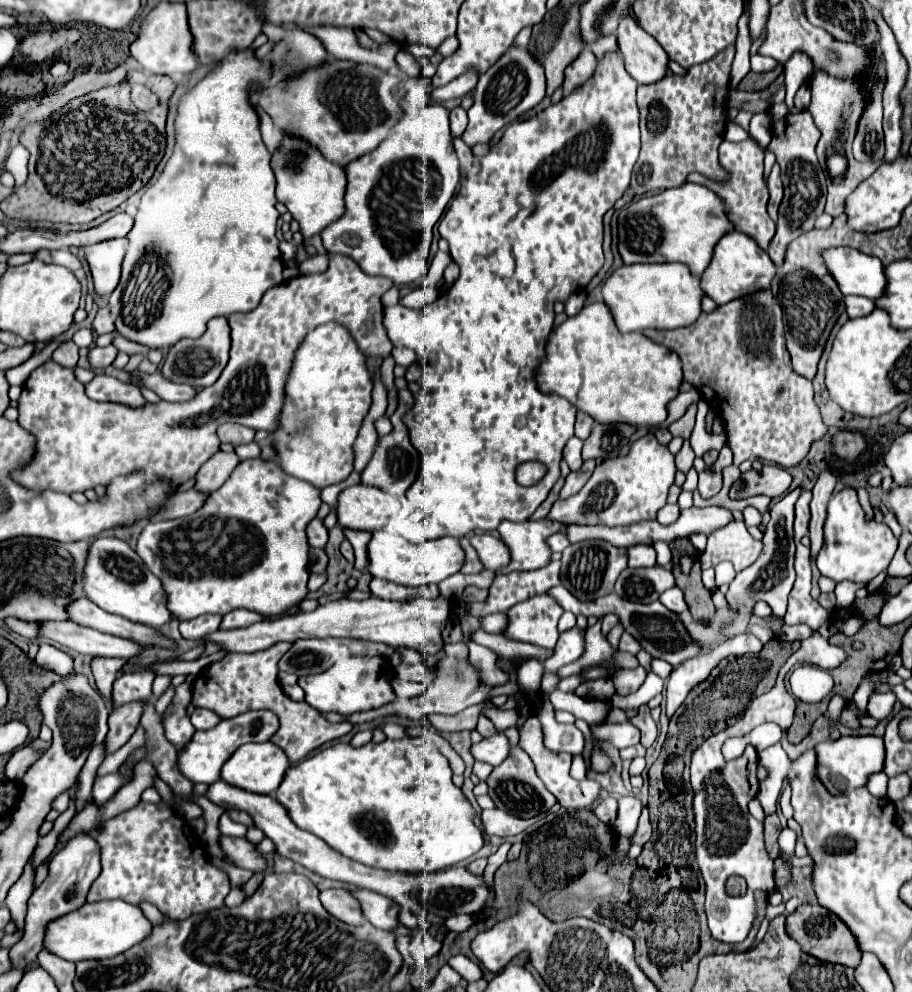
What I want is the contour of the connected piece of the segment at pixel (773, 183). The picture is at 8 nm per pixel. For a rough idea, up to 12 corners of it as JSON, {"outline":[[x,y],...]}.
{"outline":[[774,164],[768,190],[768,212],[778,220],[778,206],[784,196],[780,166]]}

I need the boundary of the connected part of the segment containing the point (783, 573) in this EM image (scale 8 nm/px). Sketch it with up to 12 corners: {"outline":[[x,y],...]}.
{"outline":[[800,488],[770,508],[760,558],[730,582],[736,612],[724,636],[746,632],[766,600],[786,614],[794,586],[794,504]]}

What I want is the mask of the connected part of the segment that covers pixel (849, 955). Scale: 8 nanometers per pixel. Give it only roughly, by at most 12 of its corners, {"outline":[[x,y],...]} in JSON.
{"outline":[[820,904],[788,914],[786,932],[816,960],[856,968],[854,934]]}

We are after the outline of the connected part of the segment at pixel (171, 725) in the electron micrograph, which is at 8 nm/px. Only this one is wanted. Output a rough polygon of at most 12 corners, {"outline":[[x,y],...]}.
{"outline":[[188,682],[176,688],[162,714],[166,738],[182,748],[194,734]]}

